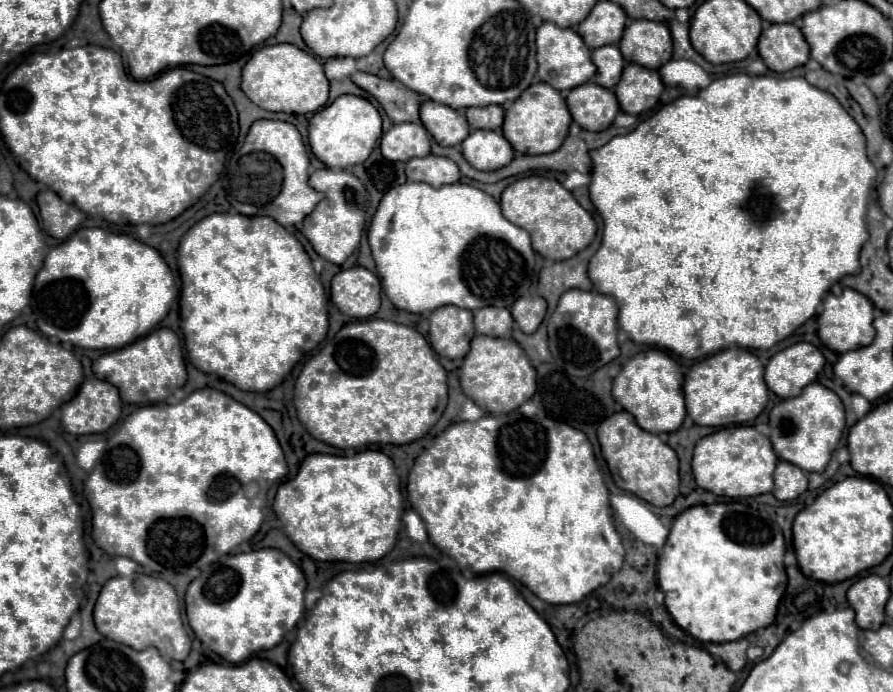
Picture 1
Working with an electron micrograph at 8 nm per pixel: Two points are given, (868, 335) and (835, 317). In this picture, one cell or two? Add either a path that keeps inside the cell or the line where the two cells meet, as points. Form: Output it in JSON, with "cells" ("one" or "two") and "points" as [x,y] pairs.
{"cells":"one","points":[[859,320]]}

